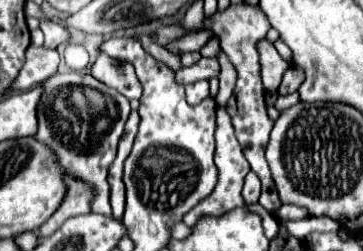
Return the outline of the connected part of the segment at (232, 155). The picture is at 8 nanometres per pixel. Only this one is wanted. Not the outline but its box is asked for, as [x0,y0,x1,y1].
[184,106,250,228]

